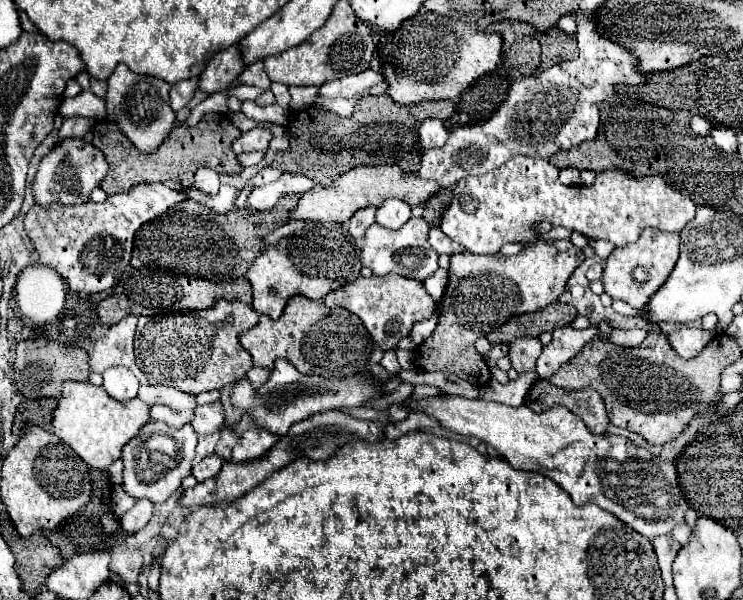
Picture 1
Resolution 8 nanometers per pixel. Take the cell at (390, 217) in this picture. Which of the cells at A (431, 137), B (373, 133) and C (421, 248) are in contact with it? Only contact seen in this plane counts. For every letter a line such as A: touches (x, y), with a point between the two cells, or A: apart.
A: apart
B: apart
C: touches (393, 229)

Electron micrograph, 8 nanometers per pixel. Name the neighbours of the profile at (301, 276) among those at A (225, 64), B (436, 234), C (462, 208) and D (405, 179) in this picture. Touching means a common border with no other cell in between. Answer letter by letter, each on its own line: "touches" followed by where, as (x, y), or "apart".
A: apart
B: apart
C: apart
D: touches (331, 221)

